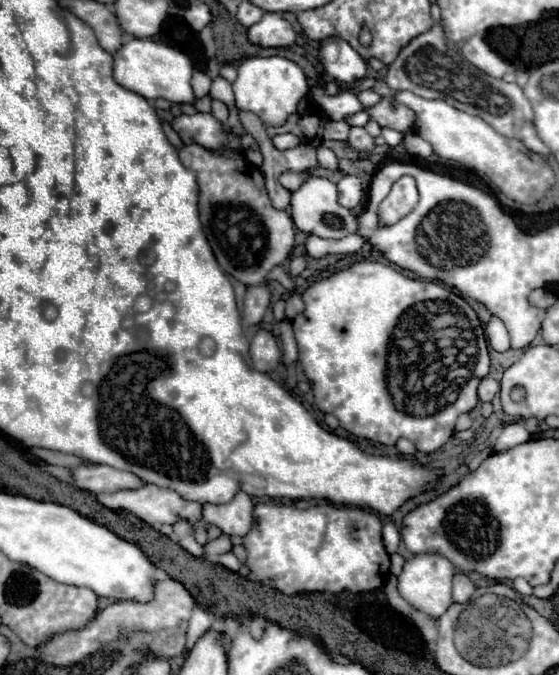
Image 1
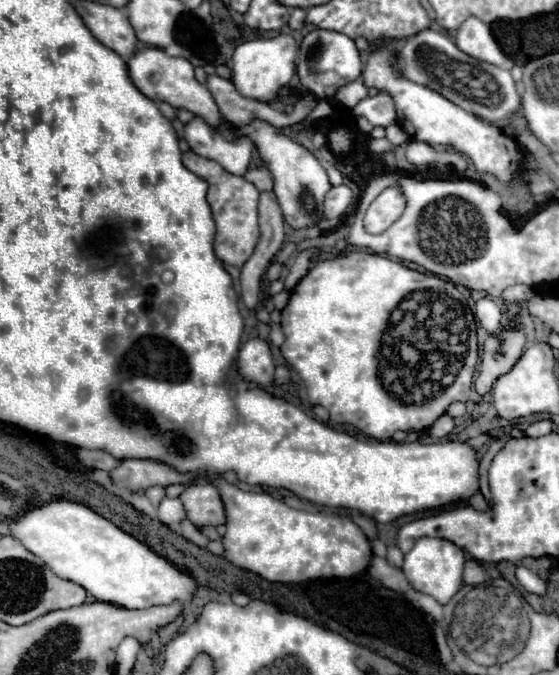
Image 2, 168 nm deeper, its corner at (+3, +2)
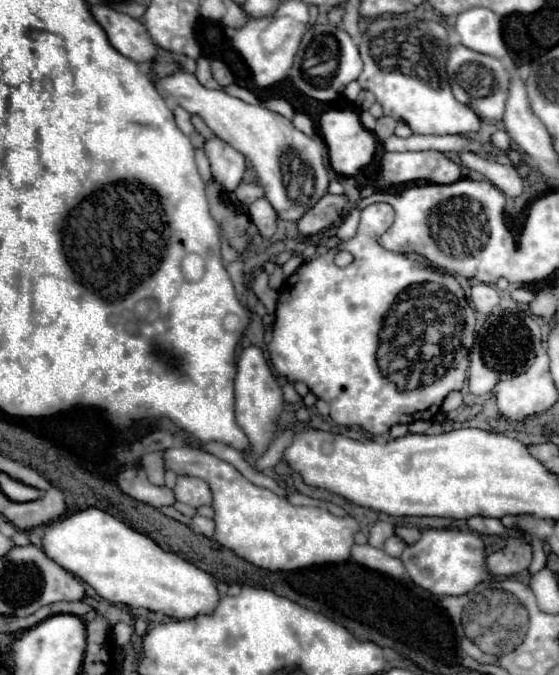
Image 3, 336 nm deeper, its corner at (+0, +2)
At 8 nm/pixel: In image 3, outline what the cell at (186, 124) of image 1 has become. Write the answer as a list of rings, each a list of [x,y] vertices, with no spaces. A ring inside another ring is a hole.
[[[219,137],[205,141],[205,155],[211,163],[213,177],[223,185],[225,191],[235,191],[245,175],[245,157]]]

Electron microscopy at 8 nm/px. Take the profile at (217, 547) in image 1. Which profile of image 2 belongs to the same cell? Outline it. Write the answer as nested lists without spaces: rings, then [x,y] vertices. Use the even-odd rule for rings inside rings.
[[[184,519],[184,521],[180,523],[180,533],[182,533],[188,541],[192,541],[194,545],[198,545],[198,547],[206,547],[206,545],[208,545],[208,539],[196,529],[196,525],[194,525],[190,519]]]

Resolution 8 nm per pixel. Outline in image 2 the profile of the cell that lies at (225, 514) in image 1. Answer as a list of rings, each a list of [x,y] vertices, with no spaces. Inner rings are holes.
[[[210,483],[188,485],[180,493],[180,501],[184,505],[186,515],[190,517],[190,521],[196,527],[226,523],[226,515],[224,515],[224,505],[222,505],[220,493]]]

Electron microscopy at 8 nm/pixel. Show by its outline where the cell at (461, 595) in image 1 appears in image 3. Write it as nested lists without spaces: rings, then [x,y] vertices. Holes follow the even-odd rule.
[[[511,537],[501,551],[495,551],[487,557],[485,565],[487,565],[487,571],[495,577],[509,577],[527,569],[531,565],[531,559],[533,559],[531,547],[527,549],[525,543]]]

